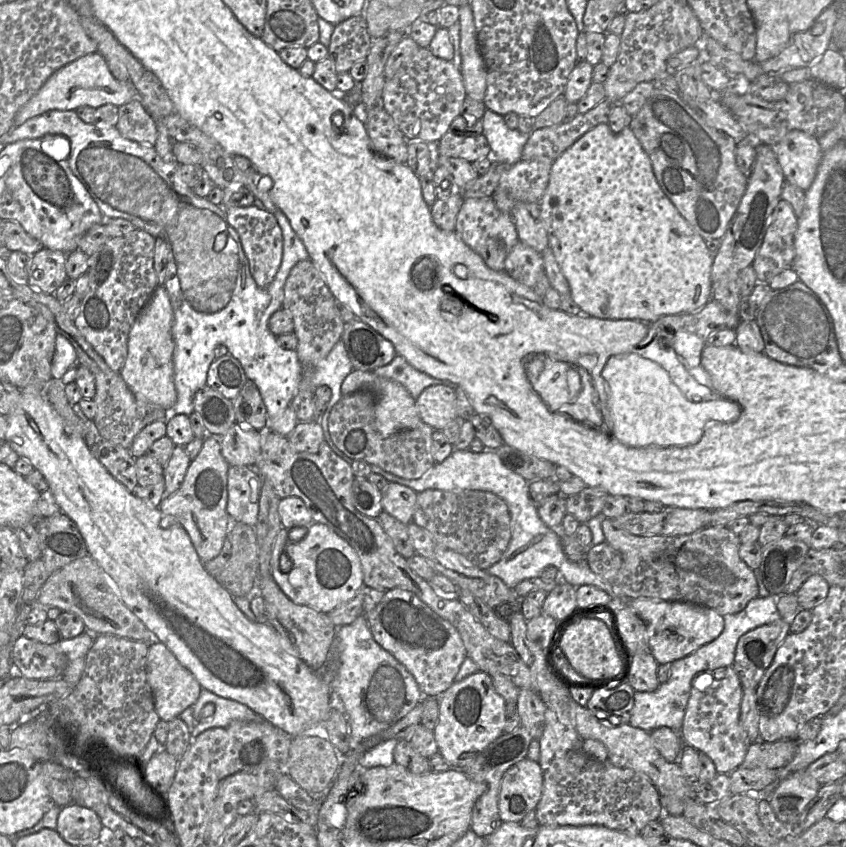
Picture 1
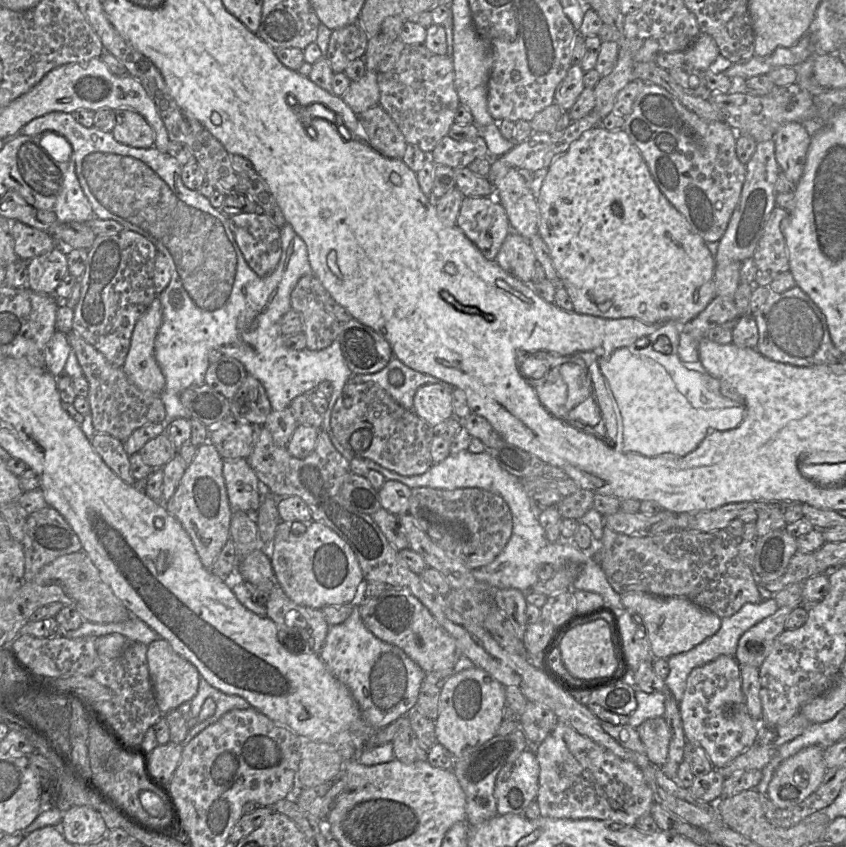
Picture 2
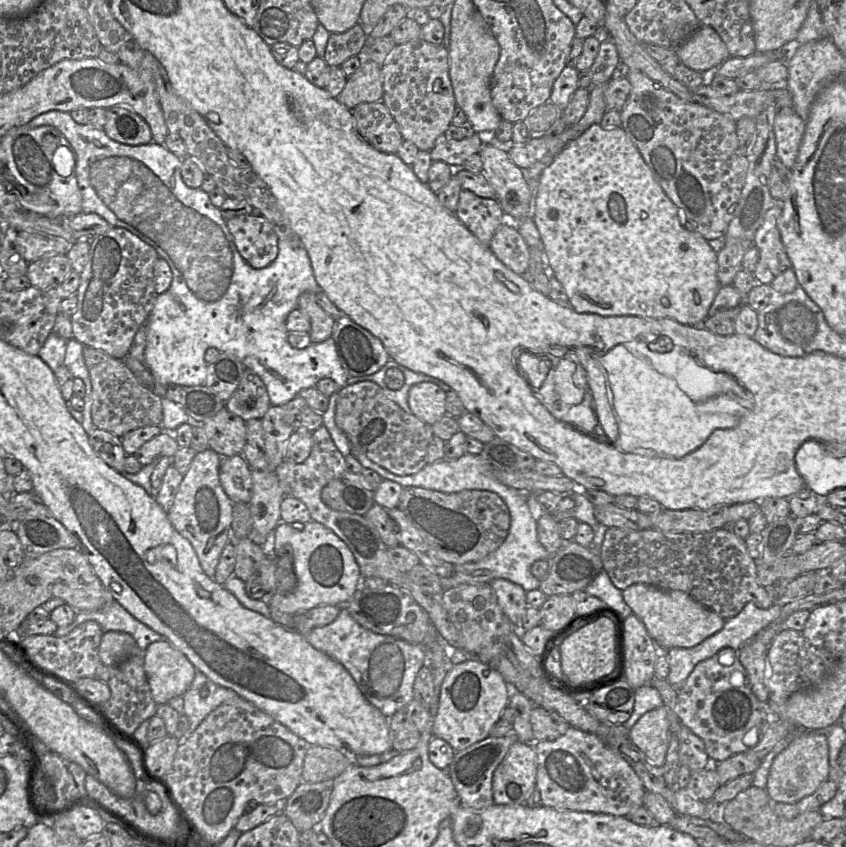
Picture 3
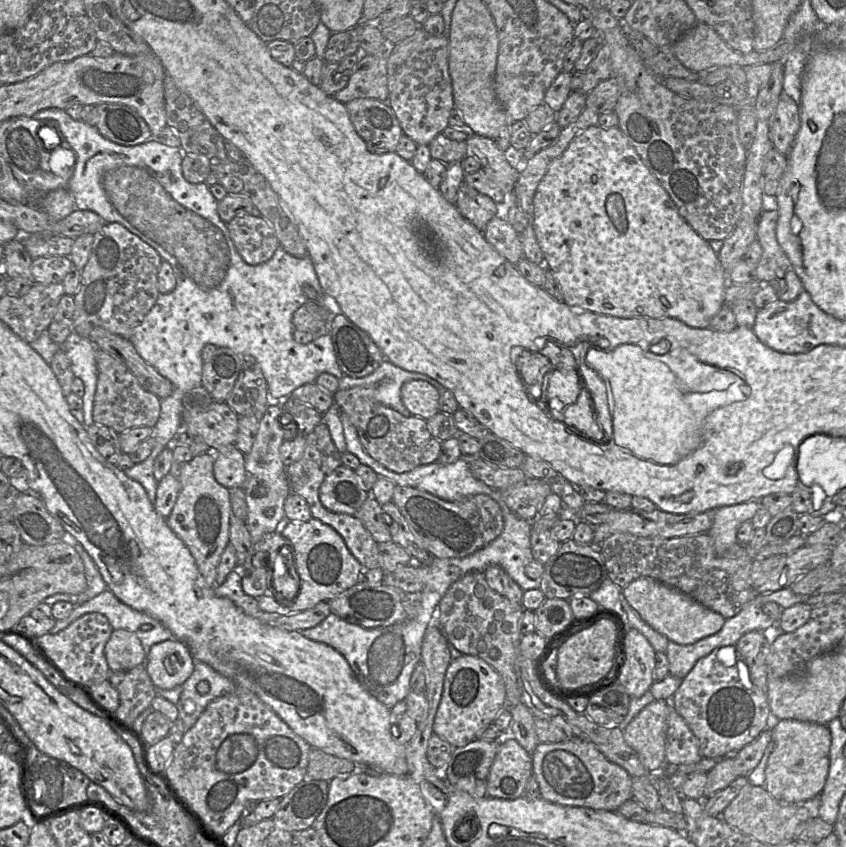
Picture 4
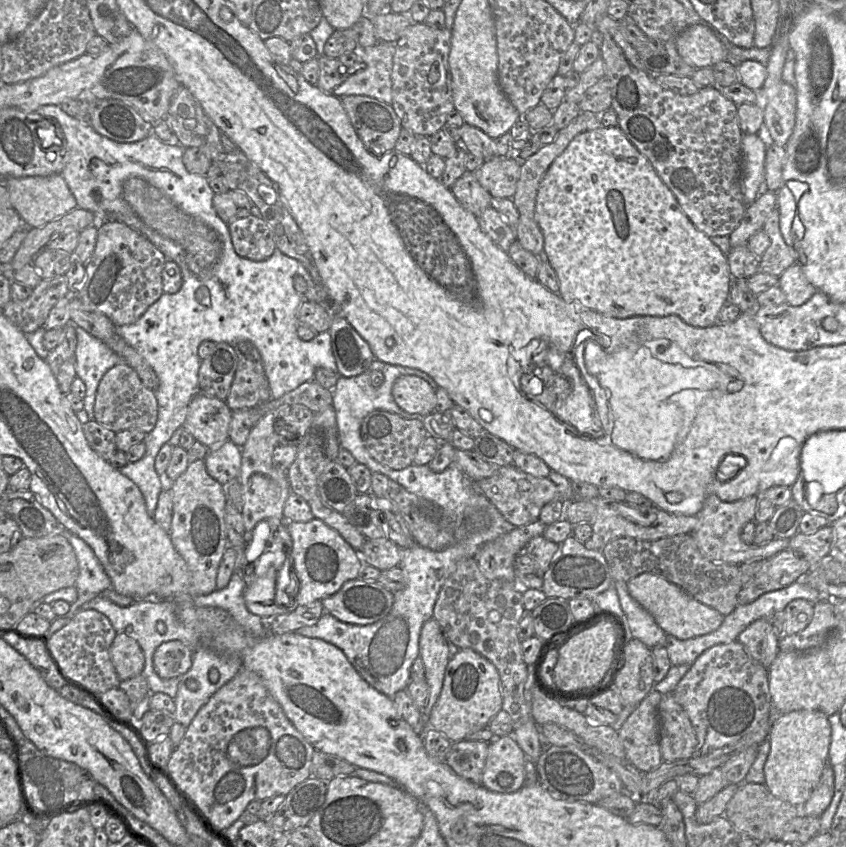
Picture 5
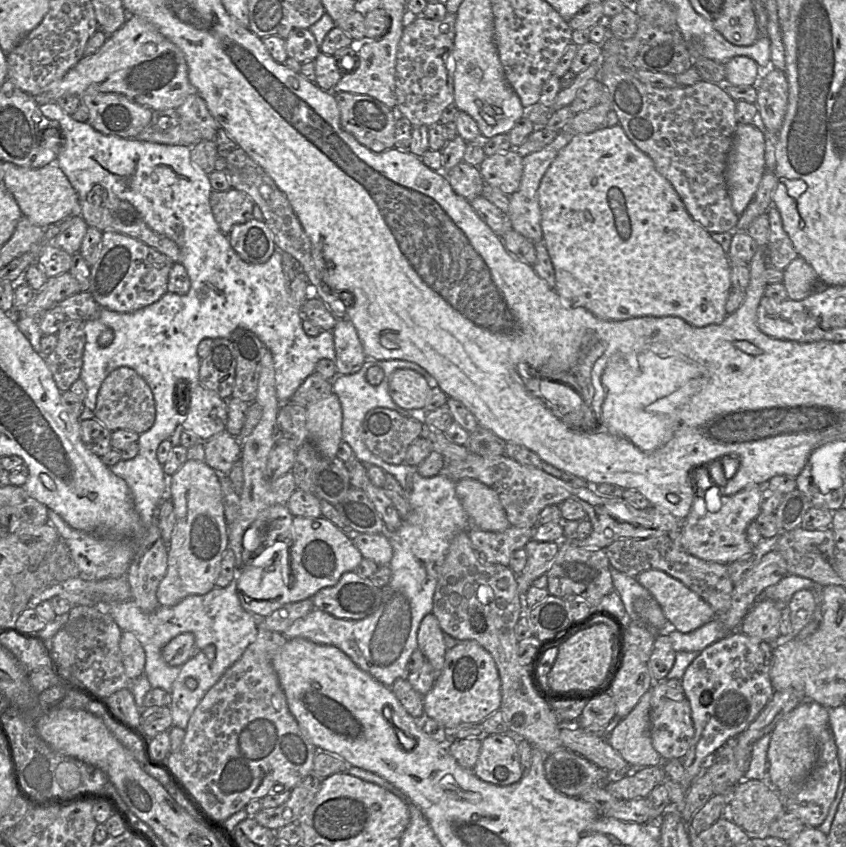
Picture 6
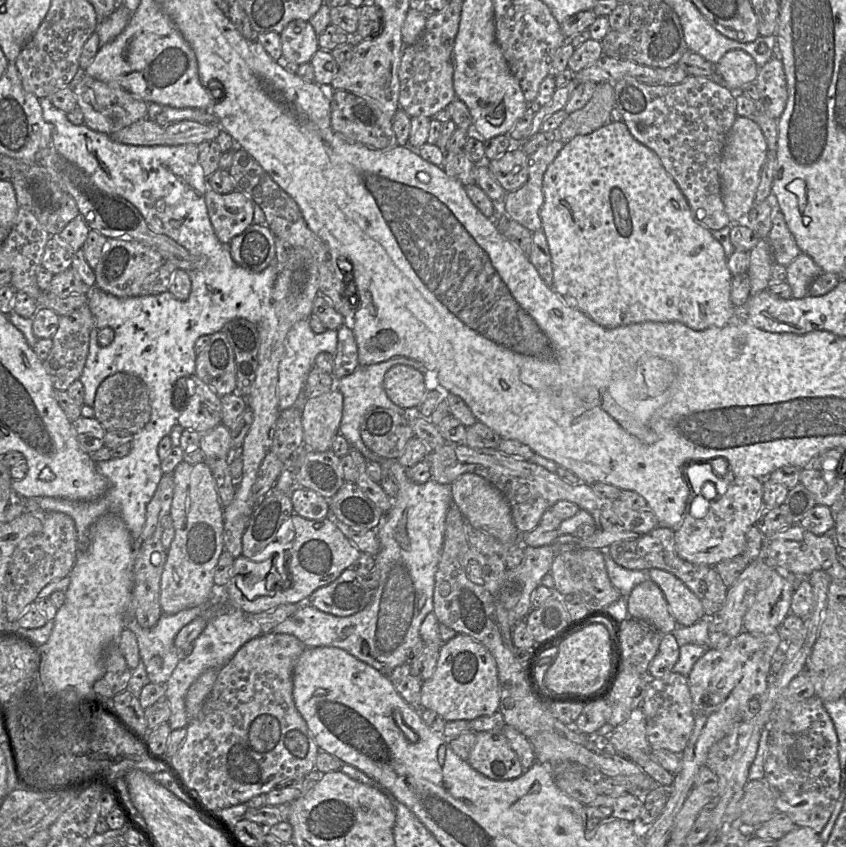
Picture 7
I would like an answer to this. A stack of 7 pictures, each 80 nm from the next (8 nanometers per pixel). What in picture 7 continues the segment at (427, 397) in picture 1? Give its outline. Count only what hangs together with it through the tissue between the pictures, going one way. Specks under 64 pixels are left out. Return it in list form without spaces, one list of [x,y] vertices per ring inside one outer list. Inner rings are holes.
[[[406,365],[390,368],[384,376],[383,384],[388,398],[404,409],[417,408],[427,393],[423,374]]]

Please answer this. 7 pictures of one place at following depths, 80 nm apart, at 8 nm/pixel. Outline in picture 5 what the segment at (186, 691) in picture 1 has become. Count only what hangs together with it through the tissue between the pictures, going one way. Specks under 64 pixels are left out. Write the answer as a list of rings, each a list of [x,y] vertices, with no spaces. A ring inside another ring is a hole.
[[[179,640],[164,642],[155,650],[153,666],[162,679],[180,677],[192,666],[192,651]]]

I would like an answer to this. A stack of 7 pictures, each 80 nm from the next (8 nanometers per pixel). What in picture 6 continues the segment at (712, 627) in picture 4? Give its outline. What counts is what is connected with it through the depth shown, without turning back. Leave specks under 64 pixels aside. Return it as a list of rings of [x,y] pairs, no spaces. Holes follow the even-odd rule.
[[[646,570],[638,574],[636,580],[657,600],[670,628],[687,633],[717,616],[698,594],[664,571]]]

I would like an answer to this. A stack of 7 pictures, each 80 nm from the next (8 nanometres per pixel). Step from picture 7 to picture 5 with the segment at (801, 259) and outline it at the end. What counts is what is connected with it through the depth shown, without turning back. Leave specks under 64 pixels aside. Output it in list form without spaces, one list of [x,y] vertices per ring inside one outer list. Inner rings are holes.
[[[796,262],[779,276],[777,285],[784,292],[786,302],[793,306],[805,303],[817,290]]]

